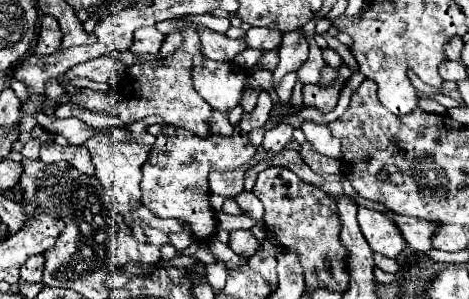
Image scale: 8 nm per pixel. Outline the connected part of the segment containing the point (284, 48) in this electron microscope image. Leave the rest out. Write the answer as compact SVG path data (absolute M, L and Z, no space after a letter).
M299 31L297 33L283 33L283 43L281 43L281 51L279 51L279 65L273 71L275 87L287 73L297 73L299 67L307 61L307 55L309 55L309 45Z

